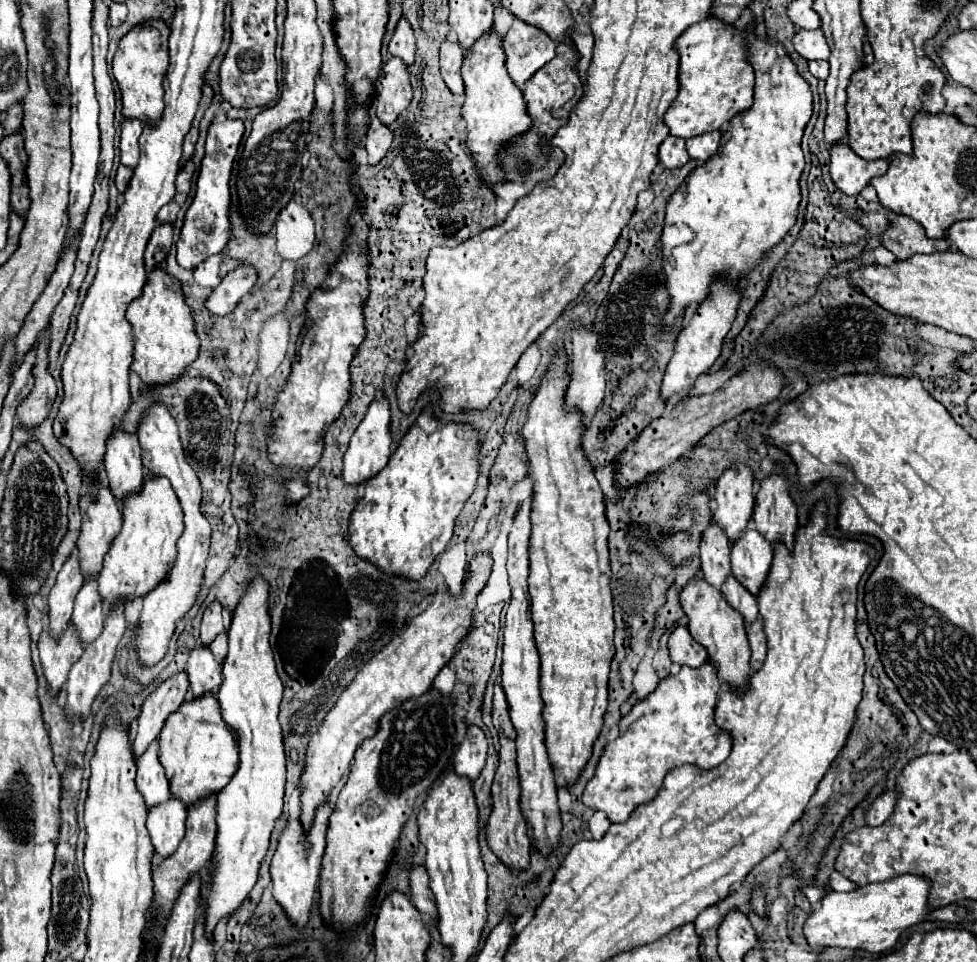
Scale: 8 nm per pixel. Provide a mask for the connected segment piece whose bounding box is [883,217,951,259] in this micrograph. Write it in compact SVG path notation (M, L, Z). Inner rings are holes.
M897 217L883 233L883 245L899 259L909 259L917 253L941 253L951 251L947 239L929 239L925 229L911 217Z

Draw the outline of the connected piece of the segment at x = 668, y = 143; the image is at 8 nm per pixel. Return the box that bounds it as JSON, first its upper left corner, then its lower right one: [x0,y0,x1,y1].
[659,137,689,169]

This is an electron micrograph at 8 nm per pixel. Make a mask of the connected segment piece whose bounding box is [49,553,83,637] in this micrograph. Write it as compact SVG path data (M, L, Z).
M77 553L69 555L63 569L57 575L57 583L49 593L49 619L51 619L51 631L55 637L63 633L67 627L71 613L73 613L73 601L83 585L83 573L79 567Z

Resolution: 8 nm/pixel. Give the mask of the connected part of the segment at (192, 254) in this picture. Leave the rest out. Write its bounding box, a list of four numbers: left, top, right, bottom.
[177,119,245,269]

